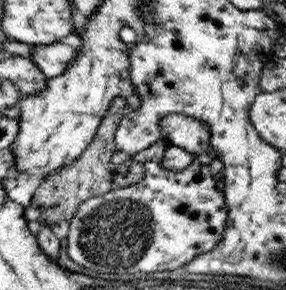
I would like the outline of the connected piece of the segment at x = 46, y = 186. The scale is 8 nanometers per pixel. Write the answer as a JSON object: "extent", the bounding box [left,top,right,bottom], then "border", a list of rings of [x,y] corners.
{"extent":[32,98,144,227],"border":[[[114,98],[109,112],[104,116],[104,121],[97,130],[96,137],[81,157],[68,167],[63,167],[56,174],[42,180],[32,198],[33,206],[38,209],[35,225],[43,223],[53,227],[59,225],[61,221],[69,221],[76,215],[83,201],[121,187],[134,185],[144,177],[144,165],[135,159],[129,159],[121,164],[112,162],[112,155],[117,150],[116,129],[126,115],[124,109],[127,105],[126,99]]]}

